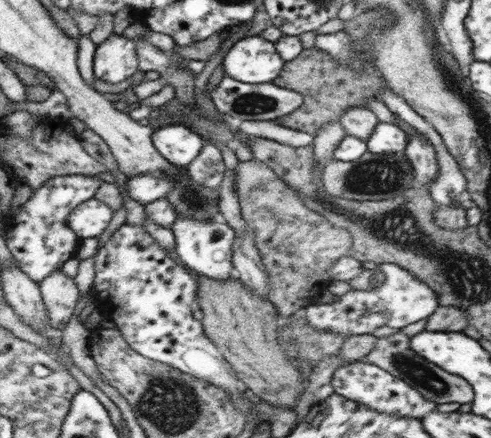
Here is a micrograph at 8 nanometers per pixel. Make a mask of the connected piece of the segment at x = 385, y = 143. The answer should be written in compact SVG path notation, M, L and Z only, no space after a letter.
M379 122L365 144L373 154L400 154L404 153L407 142L408 134L398 125Z

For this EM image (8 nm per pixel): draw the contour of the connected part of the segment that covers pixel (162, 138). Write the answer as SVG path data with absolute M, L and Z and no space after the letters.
M170 124L154 130L152 143L165 160L178 167L191 164L206 144L196 131L184 125Z

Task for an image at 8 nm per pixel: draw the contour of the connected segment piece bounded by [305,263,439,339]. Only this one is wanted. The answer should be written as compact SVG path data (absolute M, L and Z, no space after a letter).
M392 263L378 264L378 268L384 272L386 280L380 286L374 286L372 290L350 290L347 294L340 297L339 300L330 304L313 302L310 306L305 308L306 320L310 326L314 326L314 330L318 332L328 332L339 335L341 338L348 338L348 336L356 336L360 334L370 334L376 328L382 326L390 326L390 328L402 329L408 324L414 324L418 320L428 318L438 308L437 295L422 281L418 281L413 274L407 270L400 268L400 266Z

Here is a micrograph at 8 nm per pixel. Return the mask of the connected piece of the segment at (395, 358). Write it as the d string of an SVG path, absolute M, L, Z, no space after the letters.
M404 332L392 334L388 337L378 338L376 346L366 355L360 358L360 362L374 363L386 372L400 377L400 380L412 385L426 400L432 400L436 404L446 404L446 402L458 402L458 404L468 404L474 400L474 389L462 377L450 374L442 370L440 366L428 362L420 354L414 354L410 348L410 337Z

